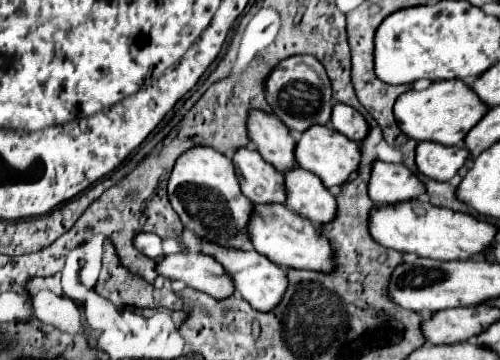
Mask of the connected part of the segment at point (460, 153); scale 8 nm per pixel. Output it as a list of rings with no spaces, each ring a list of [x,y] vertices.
[[[419,143],[417,147],[419,171],[435,181],[451,181],[465,165],[467,157],[469,151],[463,145],[447,147],[439,143]]]

